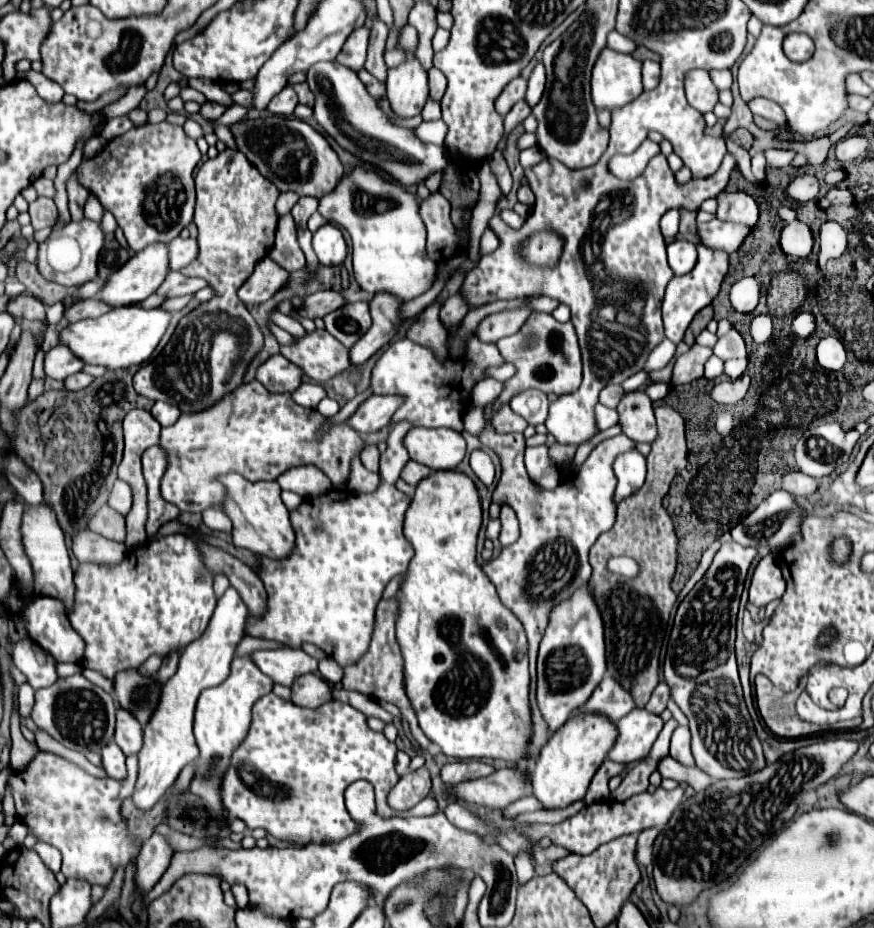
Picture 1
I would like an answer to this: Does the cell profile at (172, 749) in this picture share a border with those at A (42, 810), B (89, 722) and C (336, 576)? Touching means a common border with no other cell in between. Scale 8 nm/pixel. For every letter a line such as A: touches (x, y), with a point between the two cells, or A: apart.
A: touches (137, 776)
B: apart
C: touches (245, 624)

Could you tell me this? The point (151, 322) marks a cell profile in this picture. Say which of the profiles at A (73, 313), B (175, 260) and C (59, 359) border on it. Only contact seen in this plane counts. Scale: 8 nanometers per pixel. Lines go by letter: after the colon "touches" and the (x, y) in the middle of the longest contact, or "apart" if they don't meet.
A: touches (91, 317)
B: apart
C: touches (73, 352)

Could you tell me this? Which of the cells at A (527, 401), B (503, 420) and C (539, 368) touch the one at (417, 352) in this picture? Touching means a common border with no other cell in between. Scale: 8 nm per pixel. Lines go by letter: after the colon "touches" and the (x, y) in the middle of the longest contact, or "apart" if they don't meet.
A: apart
B: apart
C: touches (500, 352)

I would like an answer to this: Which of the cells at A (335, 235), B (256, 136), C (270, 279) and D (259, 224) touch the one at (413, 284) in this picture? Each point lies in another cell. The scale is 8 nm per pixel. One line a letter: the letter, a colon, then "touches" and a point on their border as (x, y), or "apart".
A: touches (336, 224)
B: touches (334, 188)
C: apart
D: apart

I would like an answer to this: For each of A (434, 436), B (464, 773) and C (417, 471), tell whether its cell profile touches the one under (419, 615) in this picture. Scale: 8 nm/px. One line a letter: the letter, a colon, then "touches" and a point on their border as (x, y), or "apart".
A: touches (443, 469)
B: touches (465, 759)
C: touches (422, 478)

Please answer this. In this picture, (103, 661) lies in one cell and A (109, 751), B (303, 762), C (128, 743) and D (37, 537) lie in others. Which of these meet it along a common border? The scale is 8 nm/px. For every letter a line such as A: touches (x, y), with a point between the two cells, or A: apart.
A: apart
B: apart
C: apart
D: touches (74, 593)

